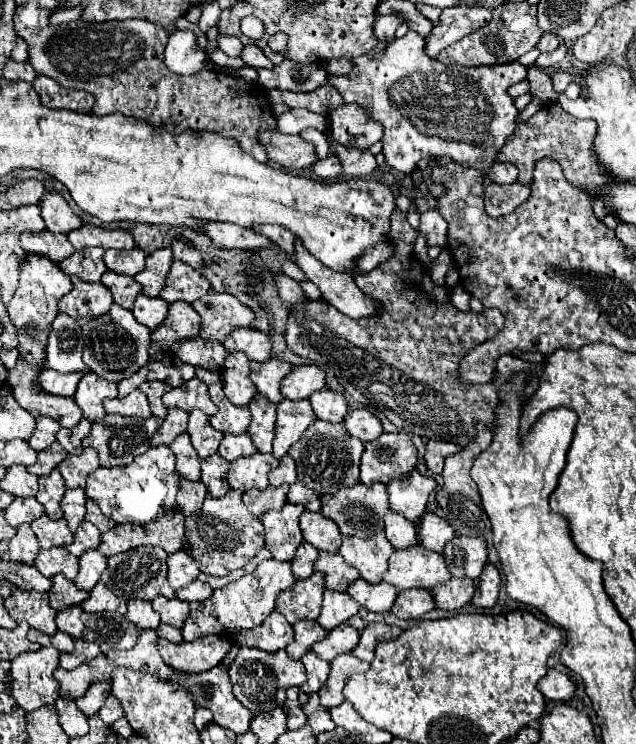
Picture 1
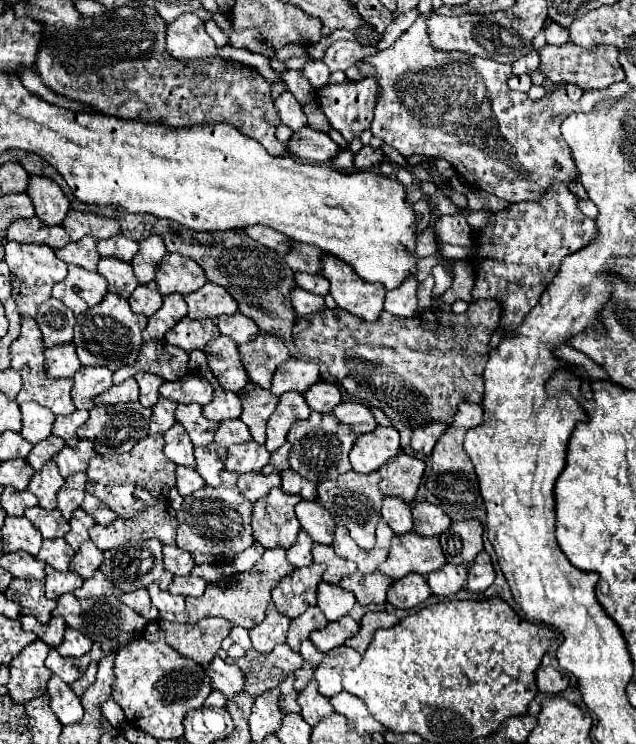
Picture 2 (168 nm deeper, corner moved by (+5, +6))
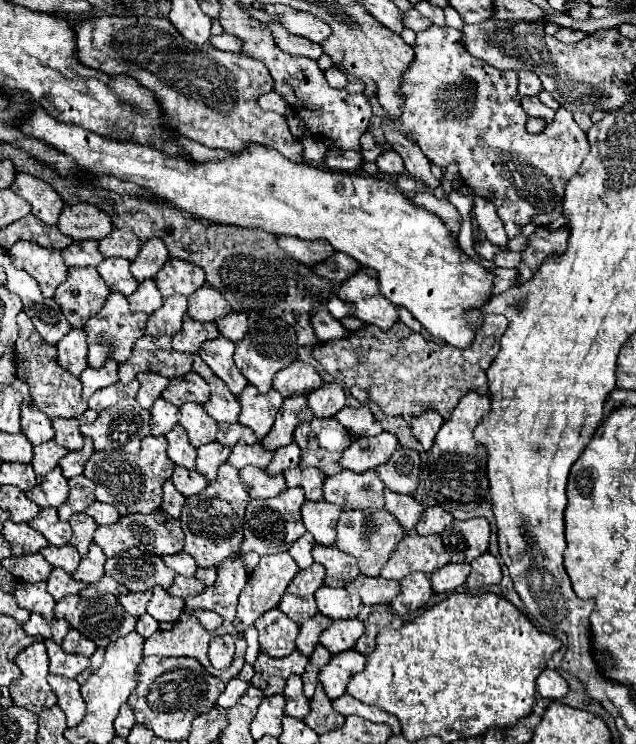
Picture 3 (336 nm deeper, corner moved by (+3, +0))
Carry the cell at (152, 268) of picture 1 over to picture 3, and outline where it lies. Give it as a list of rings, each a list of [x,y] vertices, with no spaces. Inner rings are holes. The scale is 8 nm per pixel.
[[[149,239],[147,243],[141,245],[137,259],[131,263],[133,277],[139,283],[143,283],[145,279],[153,279],[157,271],[163,267],[163,263],[167,261],[167,257],[169,253],[167,253],[165,243],[161,239]]]

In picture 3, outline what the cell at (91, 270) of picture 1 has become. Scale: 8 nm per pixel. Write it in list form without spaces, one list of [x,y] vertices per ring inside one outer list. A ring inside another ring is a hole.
[[[83,241],[73,243],[71,247],[61,251],[63,261],[67,267],[97,267],[103,261],[103,255],[97,249],[97,241]]]

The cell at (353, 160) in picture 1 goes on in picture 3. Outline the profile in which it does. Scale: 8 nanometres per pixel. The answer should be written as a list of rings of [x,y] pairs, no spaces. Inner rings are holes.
[[[385,151],[385,153],[381,153],[381,155],[377,157],[375,165],[379,167],[381,173],[389,173],[389,175],[391,175],[391,173],[395,173],[395,175],[405,173],[403,159],[401,159],[401,155],[399,155],[397,151]]]

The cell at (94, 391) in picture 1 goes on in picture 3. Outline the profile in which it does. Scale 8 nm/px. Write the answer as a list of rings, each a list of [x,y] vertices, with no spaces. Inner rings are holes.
[[[107,363],[107,367],[101,367],[101,369],[87,367],[79,377],[79,381],[83,383],[83,401],[89,401],[89,397],[95,391],[117,383],[117,367],[119,367],[117,363]]]

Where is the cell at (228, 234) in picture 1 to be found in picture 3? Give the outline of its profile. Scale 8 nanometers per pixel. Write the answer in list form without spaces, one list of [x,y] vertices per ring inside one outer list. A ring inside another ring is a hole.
[[[277,237],[277,243],[279,243],[279,249],[283,249],[287,255],[291,255],[291,259],[295,259],[297,263],[301,263],[305,267],[321,263],[323,259],[327,259],[327,255],[335,253],[333,247],[323,241],[303,241],[303,239],[293,239],[293,237]]]

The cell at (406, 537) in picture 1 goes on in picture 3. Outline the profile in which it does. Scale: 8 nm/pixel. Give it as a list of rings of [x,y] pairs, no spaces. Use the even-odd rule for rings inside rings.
[[[385,491],[385,509],[399,521],[405,533],[411,533],[423,513],[423,507],[409,495],[395,495]]]

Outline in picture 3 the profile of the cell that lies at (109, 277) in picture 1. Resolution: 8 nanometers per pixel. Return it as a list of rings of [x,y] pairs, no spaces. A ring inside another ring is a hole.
[[[109,257],[109,259],[105,259],[97,267],[97,271],[99,271],[99,275],[103,277],[103,281],[107,283],[107,287],[111,291],[119,291],[125,297],[135,293],[137,287],[139,287],[137,279],[129,271],[129,261],[123,259],[123,257]]]

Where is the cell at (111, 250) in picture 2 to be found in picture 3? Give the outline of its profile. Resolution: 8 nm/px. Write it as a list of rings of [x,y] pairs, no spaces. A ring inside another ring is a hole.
[[[113,229],[111,235],[107,235],[107,239],[99,241],[99,251],[103,253],[103,257],[123,257],[133,261],[139,253],[139,239],[135,239],[133,231],[125,229]]]

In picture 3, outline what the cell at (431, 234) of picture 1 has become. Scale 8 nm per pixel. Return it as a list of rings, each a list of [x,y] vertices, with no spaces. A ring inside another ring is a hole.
[[[485,241],[485,243],[477,243],[477,245],[473,245],[473,251],[475,251],[477,255],[485,257],[485,259],[491,259],[491,257],[499,251],[499,247],[495,247],[495,245],[491,245],[489,241]]]

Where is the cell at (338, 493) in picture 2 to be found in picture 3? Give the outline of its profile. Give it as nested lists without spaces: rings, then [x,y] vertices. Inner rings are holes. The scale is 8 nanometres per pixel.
[[[345,469],[323,481],[323,499],[343,511],[361,509],[363,515],[373,515],[385,505],[383,489],[377,471],[353,473]]]

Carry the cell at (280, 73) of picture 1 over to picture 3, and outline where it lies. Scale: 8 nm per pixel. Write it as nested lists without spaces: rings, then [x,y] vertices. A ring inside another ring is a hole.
[[[329,67],[329,69],[325,71],[325,75],[327,75],[327,83],[329,83],[331,87],[335,87],[335,89],[343,89],[343,87],[347,85],[347,77],[345,77],[339,69],[335,69],[335,67]]]

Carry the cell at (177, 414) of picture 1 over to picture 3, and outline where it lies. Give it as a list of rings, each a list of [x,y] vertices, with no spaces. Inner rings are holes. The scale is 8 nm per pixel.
[[[163,397],[149,409],[151,411],[151,435],[167,435],[177,425],[179,407],[167,403]]]

